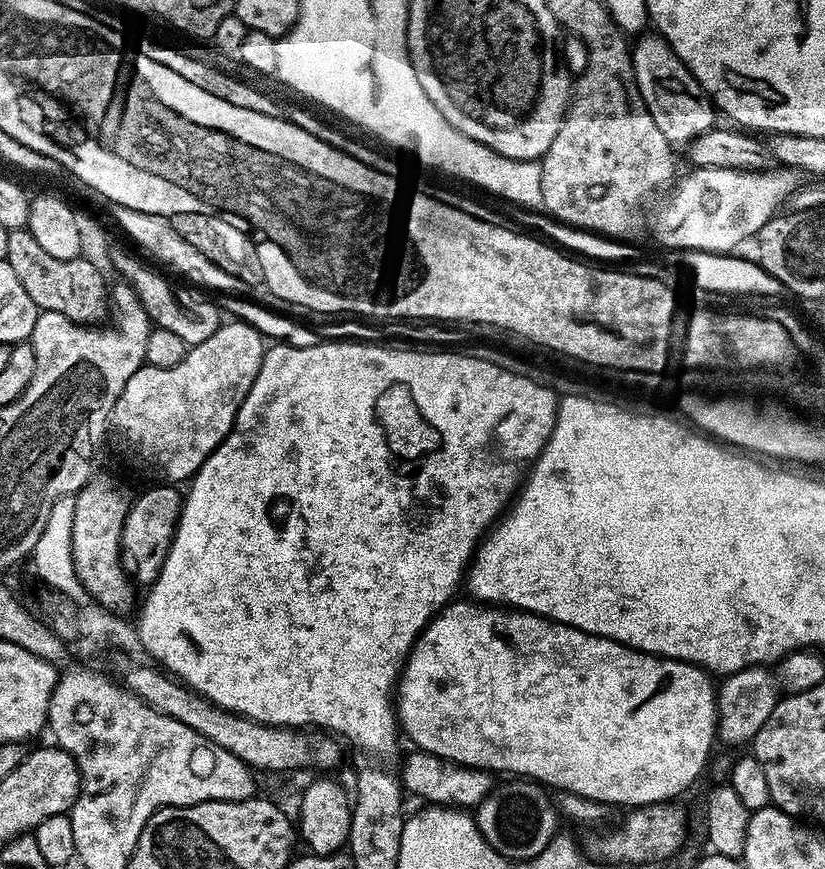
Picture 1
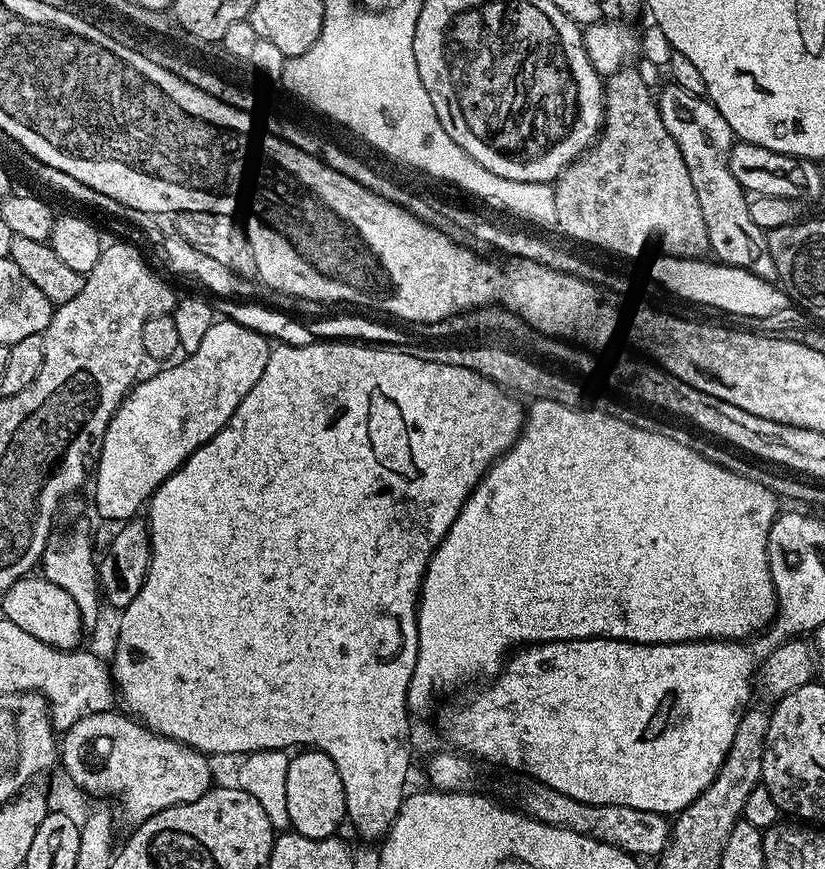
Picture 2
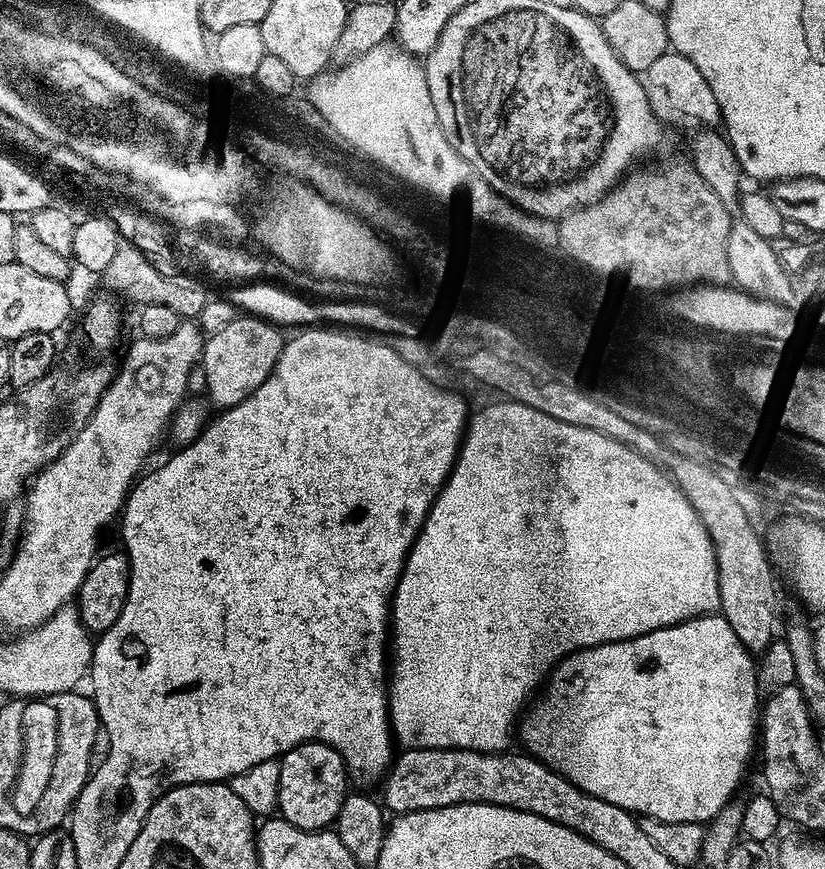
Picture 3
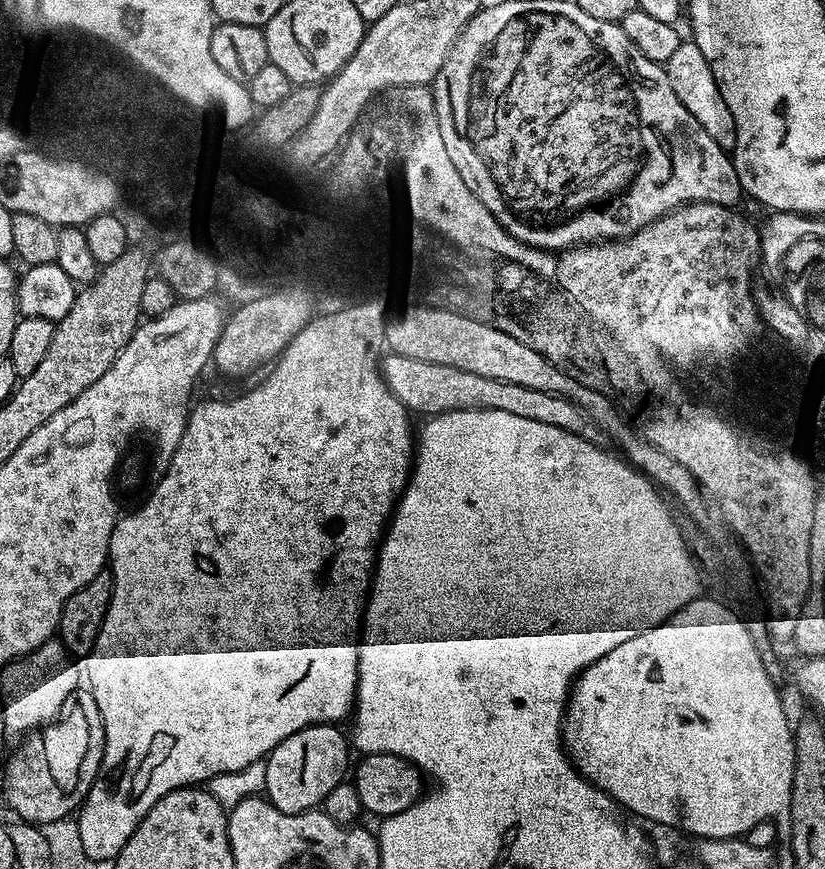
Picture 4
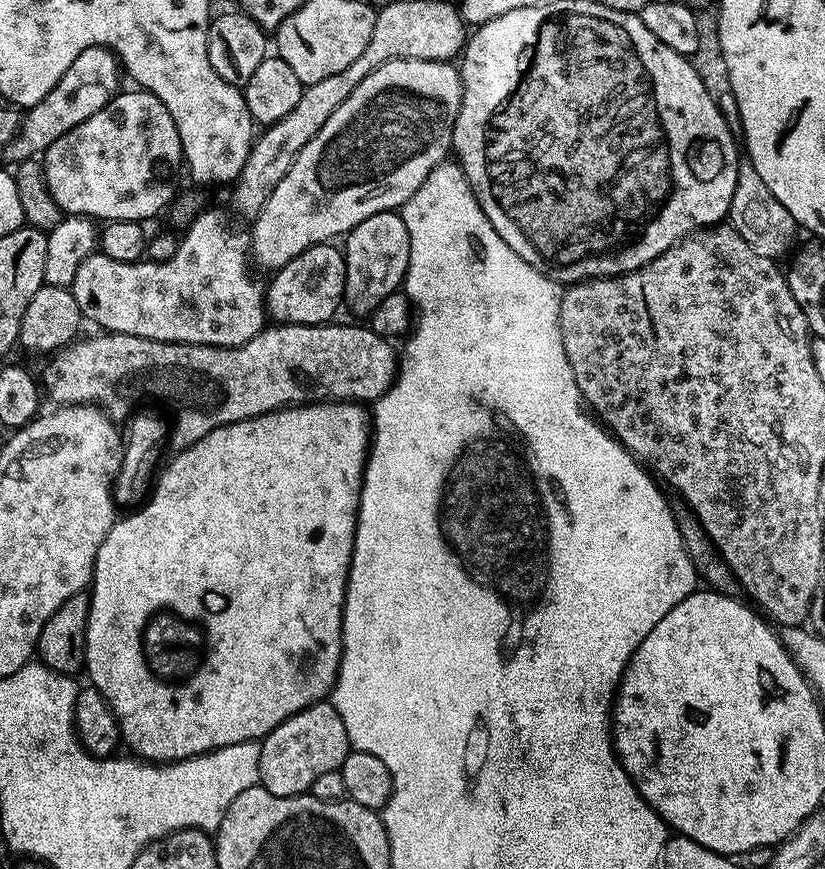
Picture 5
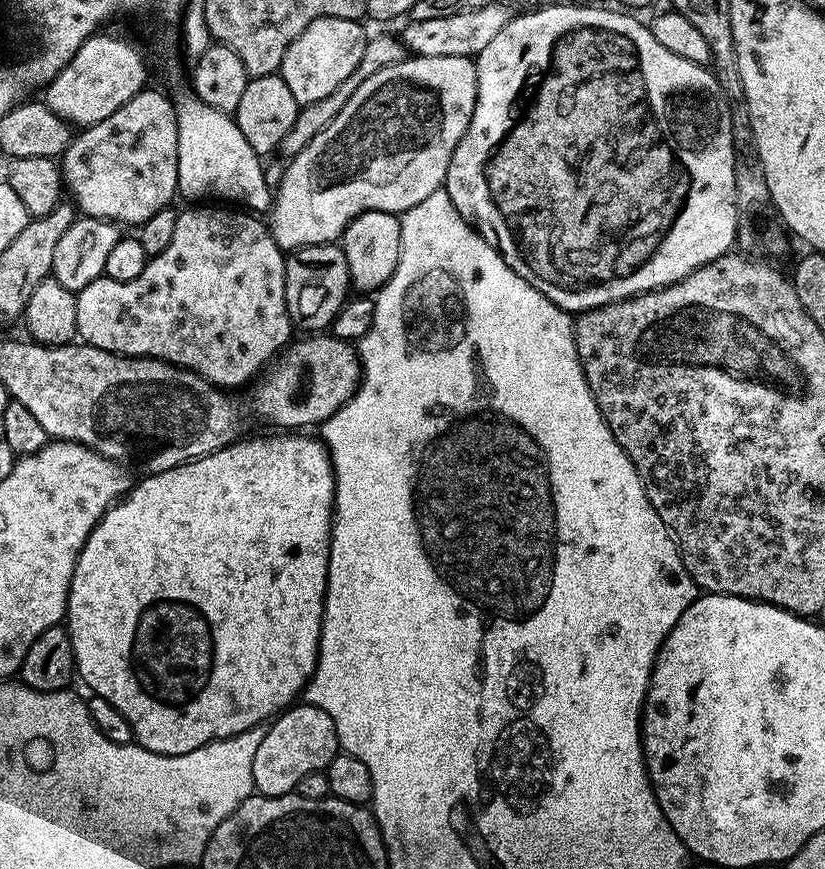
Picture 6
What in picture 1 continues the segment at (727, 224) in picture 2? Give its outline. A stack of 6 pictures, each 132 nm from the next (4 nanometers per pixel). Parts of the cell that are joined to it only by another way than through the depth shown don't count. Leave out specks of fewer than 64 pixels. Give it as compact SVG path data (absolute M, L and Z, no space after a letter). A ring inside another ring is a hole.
M644 34L631 45L632 65L634 66L634 78L638 82L638 90L650 110L650 114L657 124L658 130L666 134L669 144L673 146L691 145L692 141L697 140L702 134L706 134L717 123L717 109L714 107L709 95L705 92L704 87L693 78L692 71L676 57L676 51L672 49L659 34Z

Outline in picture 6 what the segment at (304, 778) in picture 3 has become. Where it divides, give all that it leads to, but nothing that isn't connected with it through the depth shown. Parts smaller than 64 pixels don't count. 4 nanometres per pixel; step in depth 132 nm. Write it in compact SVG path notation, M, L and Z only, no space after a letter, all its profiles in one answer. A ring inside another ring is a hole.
M307 702L281 711L271 724L272 729L269 727L264 733L262 746L258 746L258 754L254 754L252 782L261 796L286 796L295 789L300 779L311 772L327 769L329 762L338 754L336 731L327 714Z

